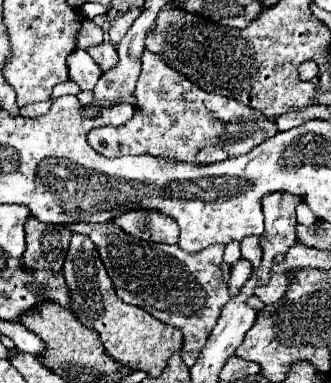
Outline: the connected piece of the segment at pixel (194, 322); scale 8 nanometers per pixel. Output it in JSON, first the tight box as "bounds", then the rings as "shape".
{"bounds":[65,223,231,367],"shape":[[[75,223],[65,227],[73,233],[83,233],[93,241],[115,285],[117,297],[183,331],[185,343],[181,359],[187,367],[191,367],[207,343],[211,329],[217,325],[221,309],[230,300],[227,281],[231,267],[223,261],[223,245],[211,245],[195,255],[179,249],[177,245],[131,241],[127,233],[113,223]]]}

